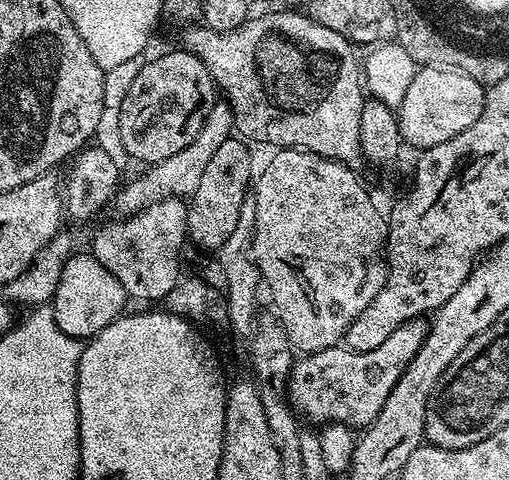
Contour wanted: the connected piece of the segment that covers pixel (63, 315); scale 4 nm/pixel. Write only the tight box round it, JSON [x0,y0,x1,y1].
[50,252,126,340]

